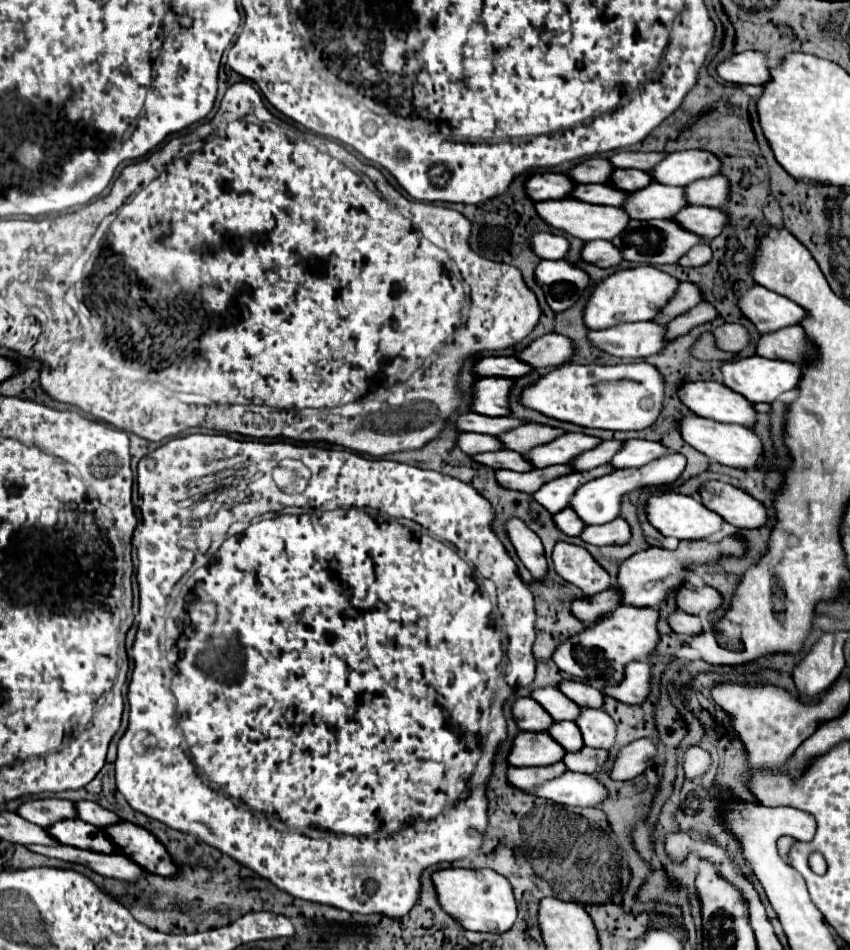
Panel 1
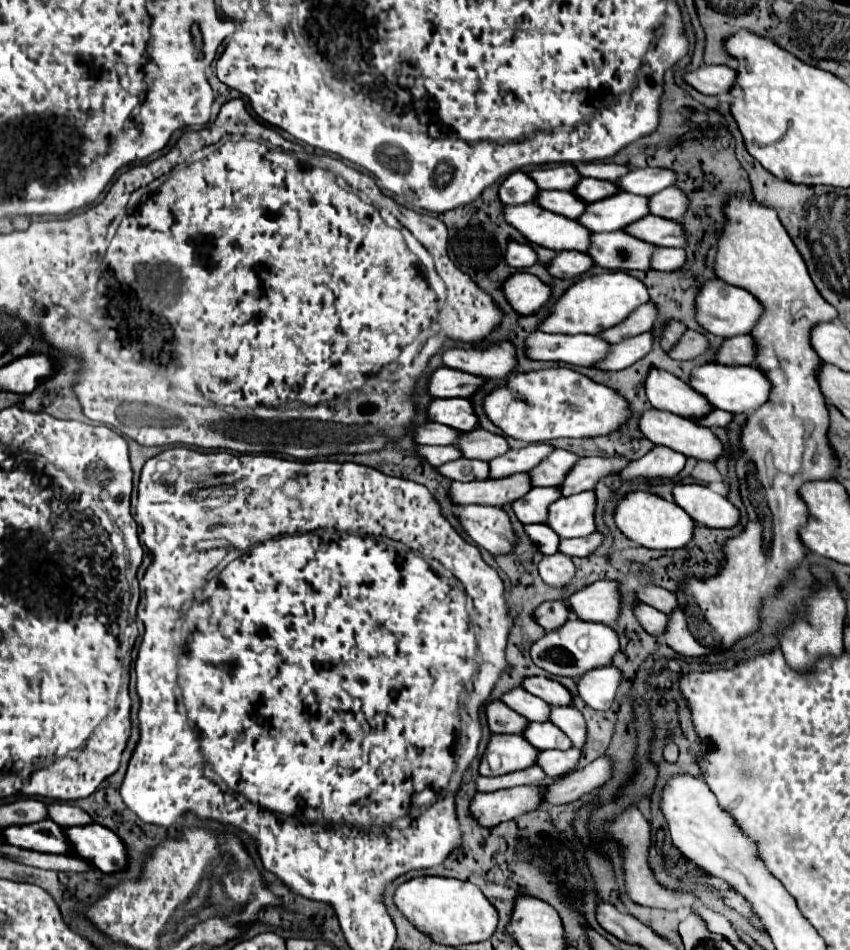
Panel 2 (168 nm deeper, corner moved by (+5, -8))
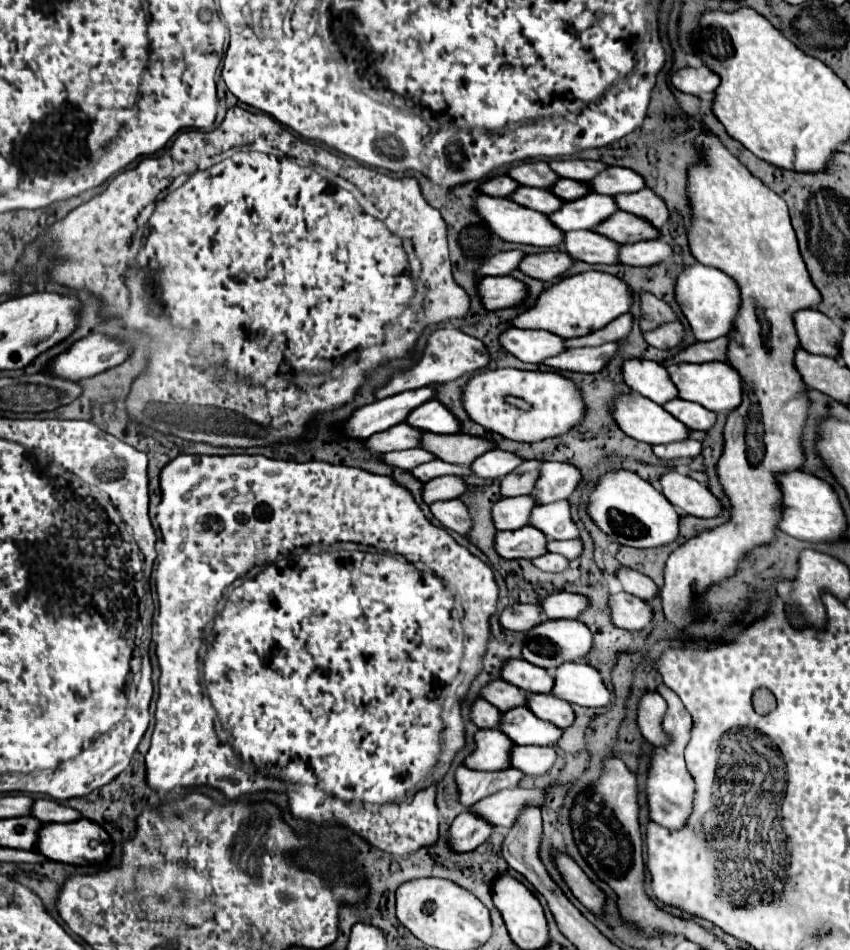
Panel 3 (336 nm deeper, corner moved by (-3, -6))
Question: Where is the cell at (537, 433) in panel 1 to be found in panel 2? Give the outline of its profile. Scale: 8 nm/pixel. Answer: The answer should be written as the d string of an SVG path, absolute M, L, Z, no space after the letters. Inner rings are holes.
M482 428L460 434L454 446L462 452L464 458L476 458L484 462L490 462L490 458L496 458L498 454L504 454L508 450L504 436L486 432Z

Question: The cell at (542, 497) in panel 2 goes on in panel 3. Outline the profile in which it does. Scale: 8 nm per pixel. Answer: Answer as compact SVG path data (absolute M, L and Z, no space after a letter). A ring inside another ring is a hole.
M534 496L500 498L492 510L494 526L498 530L518 530L530 524L530 512L534 506L540 506L538 500L534 500Z

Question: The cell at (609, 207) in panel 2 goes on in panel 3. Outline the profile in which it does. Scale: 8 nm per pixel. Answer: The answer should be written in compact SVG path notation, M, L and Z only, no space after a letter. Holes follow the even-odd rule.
M592 192L574 202L566 202L558 212L550 214L550 220L564 232L592 230L602 224L602 220L608 220L614 212L618 212L614 196L602 196Z

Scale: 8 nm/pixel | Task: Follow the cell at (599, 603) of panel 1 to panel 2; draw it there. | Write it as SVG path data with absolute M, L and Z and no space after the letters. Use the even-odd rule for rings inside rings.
M564 600L542 602L532 614L534 614L534 622L540 624L546 632L562 626L562 622L566 622L570 618L570 612L566 610L566 602Z

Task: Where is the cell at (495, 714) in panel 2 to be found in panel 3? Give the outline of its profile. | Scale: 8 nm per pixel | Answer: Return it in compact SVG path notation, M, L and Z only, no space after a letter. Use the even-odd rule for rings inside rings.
M478 698L472 706L472 720L478 728L498 728L498 724L502 722L502 712L494 708L494 704L490 704L488 700Z

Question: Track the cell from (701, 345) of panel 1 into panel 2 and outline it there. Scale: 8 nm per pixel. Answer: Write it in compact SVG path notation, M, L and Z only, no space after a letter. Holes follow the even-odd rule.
M668 320L666 326L664 326L664 330L662 330L662 336L660 336L660 344L662 344L662 348L664 348L664 350L670 350L670 348L676 344L678 336L684 334L684 330L686 330L686 328L684 328L682 322Z

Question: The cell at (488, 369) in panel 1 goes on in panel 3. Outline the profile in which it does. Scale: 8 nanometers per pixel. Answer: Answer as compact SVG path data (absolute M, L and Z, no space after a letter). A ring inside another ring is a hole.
M430 384L418 390L406 390L392 398L376 400L374 404L358 408L352 414L352 418L344 424L344 434L356 438L370 438L380 430L404 422L412 408L428 402L430 398L436 398L436 394L438 394L438 384Z

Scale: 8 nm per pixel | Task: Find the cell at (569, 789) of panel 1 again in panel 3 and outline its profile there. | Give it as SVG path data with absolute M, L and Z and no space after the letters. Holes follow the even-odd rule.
M464 810L450 828L450 846L456 852L468 852L478 848L490 834L494 826L488 820L482 820L476 812Z

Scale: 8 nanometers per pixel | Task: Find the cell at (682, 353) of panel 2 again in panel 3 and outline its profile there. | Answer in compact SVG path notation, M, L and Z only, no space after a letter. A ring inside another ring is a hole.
M672 322L672 324L662 324L660 328L652 330L652 332L644 332L644 338L648 344L652 344L654 348L660 350L674 350L684 342L686 330L680 322Z

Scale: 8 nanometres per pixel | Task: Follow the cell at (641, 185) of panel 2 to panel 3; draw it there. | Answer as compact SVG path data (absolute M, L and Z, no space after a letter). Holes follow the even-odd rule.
M608 168L602 174L598 174L594 180L590 180L590 188L594 192L608 196L638 192L644 186L646 186L644 176L630 168Z

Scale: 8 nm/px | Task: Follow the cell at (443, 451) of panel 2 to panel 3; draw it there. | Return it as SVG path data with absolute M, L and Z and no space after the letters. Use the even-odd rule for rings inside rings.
M412 448L412 450L400 450L400 452L388 452L384 456L380 456L386 464L396 466L396 468L404 468L404 470L412 470L418 464L430 462L436 456L432 452L426 452L424 448Z

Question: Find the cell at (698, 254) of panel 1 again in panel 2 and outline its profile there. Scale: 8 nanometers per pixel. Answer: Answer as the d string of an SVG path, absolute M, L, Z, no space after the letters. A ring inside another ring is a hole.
M656 248L650 258L652 270L678 270L686 260L686 252L682 248Z

